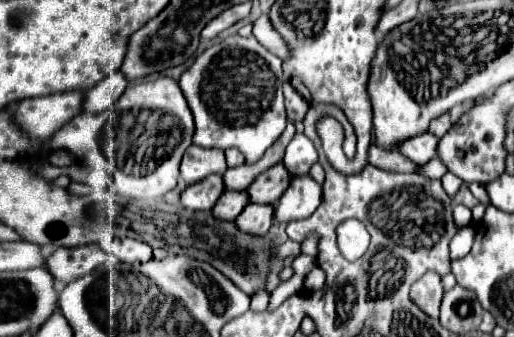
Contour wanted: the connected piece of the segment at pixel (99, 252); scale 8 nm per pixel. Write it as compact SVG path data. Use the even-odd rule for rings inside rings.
M98 244L80 248L56 248L56 268L48 268L50 274L62 282L78 280L108 260L108 254Z

